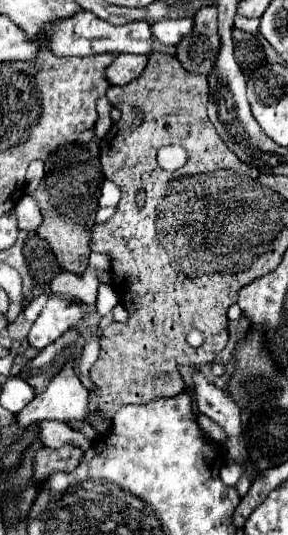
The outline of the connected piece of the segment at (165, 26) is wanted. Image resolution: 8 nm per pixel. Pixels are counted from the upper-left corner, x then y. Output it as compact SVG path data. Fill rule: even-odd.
M181 17L181 19L163 19L151 25L153 35L163 43L163 45L177 45L187 33L191 33L193 19L191 17Z

